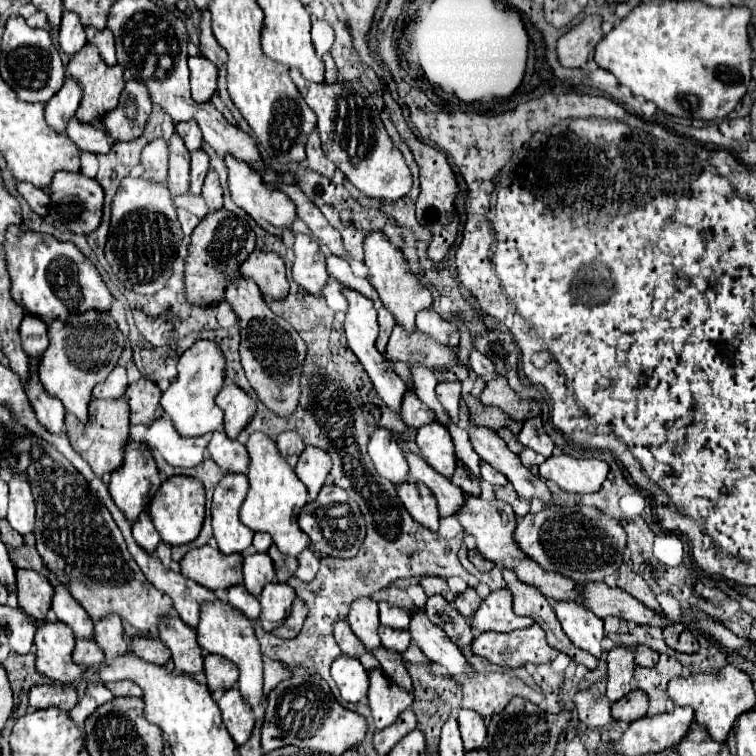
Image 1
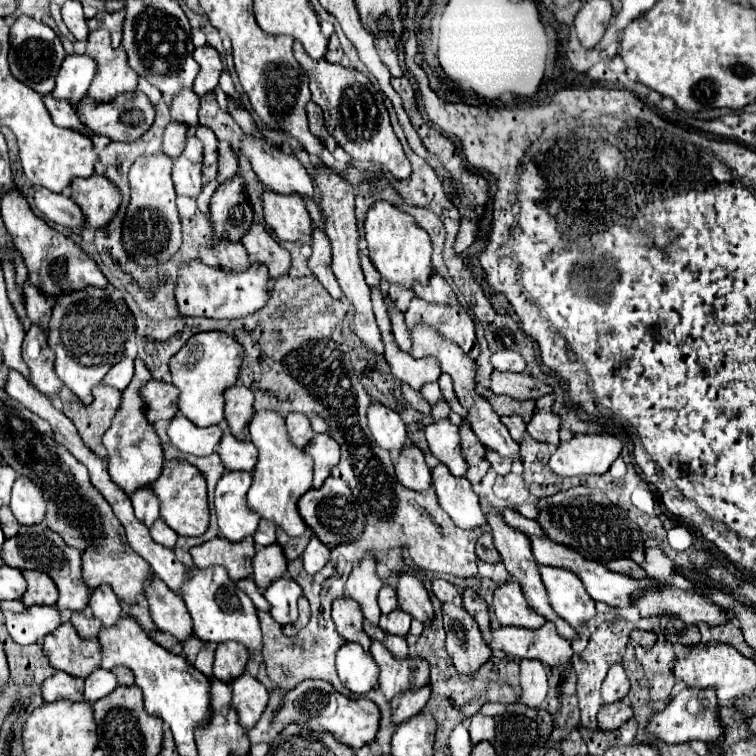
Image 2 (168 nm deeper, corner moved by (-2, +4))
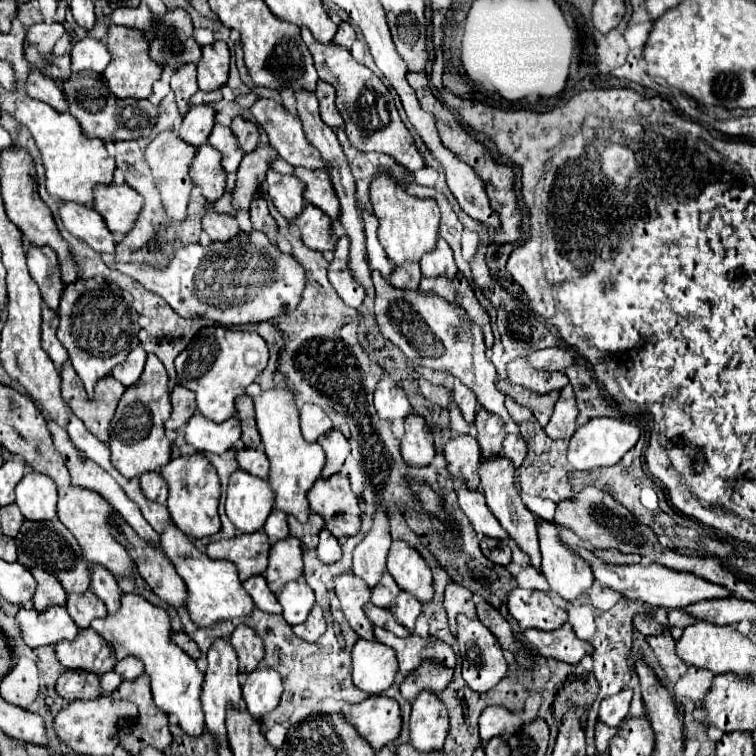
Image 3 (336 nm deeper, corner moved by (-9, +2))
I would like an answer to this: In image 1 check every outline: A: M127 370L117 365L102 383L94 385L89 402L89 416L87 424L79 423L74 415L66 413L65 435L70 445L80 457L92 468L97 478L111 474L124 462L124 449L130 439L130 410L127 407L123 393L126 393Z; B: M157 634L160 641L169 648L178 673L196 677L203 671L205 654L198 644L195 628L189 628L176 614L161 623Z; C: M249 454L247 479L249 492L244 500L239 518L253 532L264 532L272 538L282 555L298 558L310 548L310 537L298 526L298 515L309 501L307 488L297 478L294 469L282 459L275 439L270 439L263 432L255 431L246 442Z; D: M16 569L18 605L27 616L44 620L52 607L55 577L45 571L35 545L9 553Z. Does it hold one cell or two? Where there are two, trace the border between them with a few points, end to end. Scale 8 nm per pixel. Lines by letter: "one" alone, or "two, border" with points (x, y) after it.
A: two, border (122, 397), (115, 399), (91, 399)
B: one
C: one
D: two, border (17, 568), (22, 567), (40, 571), (53, 584)

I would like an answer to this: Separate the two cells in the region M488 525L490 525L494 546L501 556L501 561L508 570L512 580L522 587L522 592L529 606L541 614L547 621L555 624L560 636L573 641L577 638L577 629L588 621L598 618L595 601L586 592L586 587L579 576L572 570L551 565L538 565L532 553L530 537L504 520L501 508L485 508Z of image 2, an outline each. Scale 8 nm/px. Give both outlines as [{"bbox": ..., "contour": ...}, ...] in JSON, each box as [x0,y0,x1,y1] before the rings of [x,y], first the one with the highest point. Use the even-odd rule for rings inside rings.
[{"bbox":[483,508,577,642],"contour":[[[485,508],[483,513],[485,513],[488,525],[490,525],[490,528],[492,528],[491,533],[494,546],[501,556],[501,561],[511,575],[512,580],[517,581],[517,584],[520,584],[522,587],[522,592],[524,593],[529,606],[532,607],[535,612],[538,612],[538,614],[544,616],[547,621],[555,624],[557,632],[560,636],[572,642],[573,639],[577,638],[577,631],[575,628],[572,628],[572,626],[570,626],[566,620],[556,615],[556,612],[548,603],[548,596],[539,573],[539,565],[536,563],[534,553],[532,553],[530,537],[528,537],[528,535],[526,535],[524,532],[520,532],[516,528],[512,528],[511,525],[508,525],[508,523],[506,523],[504,520],[503,511],[501,508]]]},{"bbox":[539,565,598,630],"contour":[[[539,565],[539,573],[548,596],[548,603],[576,630],[598,618],[595,601],[586,592],[579,576],[572,570]]]}]

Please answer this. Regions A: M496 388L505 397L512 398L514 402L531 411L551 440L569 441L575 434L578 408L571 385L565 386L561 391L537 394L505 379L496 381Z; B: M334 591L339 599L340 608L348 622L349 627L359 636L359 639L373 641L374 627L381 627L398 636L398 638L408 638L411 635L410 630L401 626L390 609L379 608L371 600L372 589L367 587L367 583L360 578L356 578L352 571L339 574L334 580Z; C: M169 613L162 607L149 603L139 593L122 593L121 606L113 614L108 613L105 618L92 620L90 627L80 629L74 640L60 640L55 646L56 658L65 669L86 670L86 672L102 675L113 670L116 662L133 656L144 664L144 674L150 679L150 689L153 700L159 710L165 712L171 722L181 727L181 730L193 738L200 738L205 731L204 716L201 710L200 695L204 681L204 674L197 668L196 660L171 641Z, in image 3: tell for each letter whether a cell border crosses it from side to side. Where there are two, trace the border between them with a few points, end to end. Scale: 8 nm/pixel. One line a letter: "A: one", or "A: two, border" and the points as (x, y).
A: two, border (560, 391), (554, 402), (548, 422), (543, 426)
B: two, border (370, 601), (363, 607), (363, 610), (368, 620), (374, 626)
C: two, border (90, 627), (110, 645), (114, 658), (117, 661)

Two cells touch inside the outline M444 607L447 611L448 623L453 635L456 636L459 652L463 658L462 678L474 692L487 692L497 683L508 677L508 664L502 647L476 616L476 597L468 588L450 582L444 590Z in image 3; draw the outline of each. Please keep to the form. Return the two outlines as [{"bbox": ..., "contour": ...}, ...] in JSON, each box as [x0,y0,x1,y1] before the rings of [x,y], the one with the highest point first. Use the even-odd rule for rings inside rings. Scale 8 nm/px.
[{"bbox":[444,582,476,635],"contour":[[[450,582],[444,590],[444,607],[447,611],[448,623],[453,635],[456,635],[456,616],[463,614],[472,619],[476,616],[476,597],[468,588]]]},{"bbox":[456,614,508,692],"contour":[[[463,614],[456,616],[456,639],[463,658],[462,678],[474,692],[487,692],[497,683],[508,677],[508,664],[502,652],[502,647],[495,636],[491,634],[479,619],[472,619]]]}]

